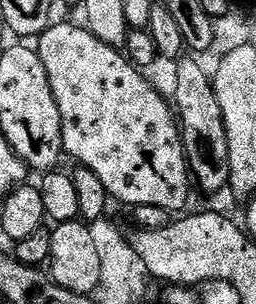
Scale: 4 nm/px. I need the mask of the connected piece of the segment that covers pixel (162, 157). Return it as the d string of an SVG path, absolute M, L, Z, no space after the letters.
M53 23L45 32L38 37L38 51L42 58L42 66L46 66L46 78L50 78L50 90L54 94L54 102L58 104L62 126L63 151L68 152L76 159L75 163L82 168L89 168L106 186L109 197L113 201L121 200L127 206L158 206L166 210L169 214L180 214L185 211L188 204L188 184L190 188L190 173L188 170L188 160L184 156L184 143L180 140L180 125L169 101L164 100L152 89L152 84L147 80L145 73L141 69L135 68L128 57L124 55L120 48L112 48L106 42L94 38L94 34L88 31L87 27L76 24Z

